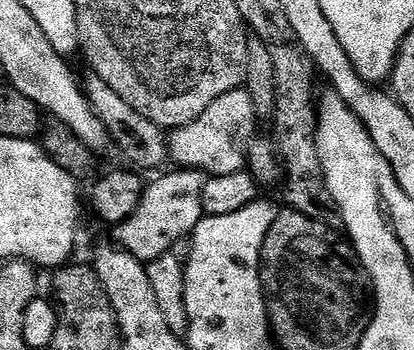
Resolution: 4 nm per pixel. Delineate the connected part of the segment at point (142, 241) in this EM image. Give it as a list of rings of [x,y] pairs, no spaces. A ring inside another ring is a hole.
[[[177,168],[158,180],[149,180],[139,206],[131,218],[116,225],[116,247],[129,252],[136,260],[150,262],[160,256],[172,253],[175,242],[192,237],[197,224],[203,218],[201,195],[205,185],[206,173],[191,168]]]

